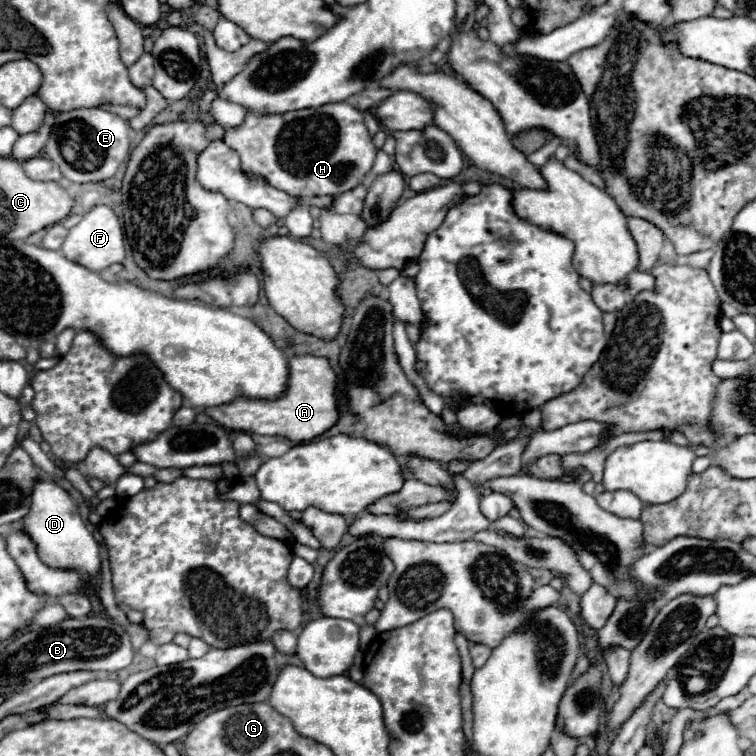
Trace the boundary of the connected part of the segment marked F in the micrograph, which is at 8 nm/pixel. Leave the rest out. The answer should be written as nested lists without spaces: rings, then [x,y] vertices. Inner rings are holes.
[[[94,206],[90,212],[86,212],[84,218],[74,228],[68,230],[68,236],[62,246],[62,254],[68,260],[82,264],[94,272],[100,272],[116,262],[122,262],[124,260],[124,232],[114,210],[108,206]]]

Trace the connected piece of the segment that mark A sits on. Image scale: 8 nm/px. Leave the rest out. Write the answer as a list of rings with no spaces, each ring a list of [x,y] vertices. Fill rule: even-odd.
[[[310,354],[292,356],[288,360],[288,384],[284,396],[278,396],[276,400],[252,400],[246,396],[236,396],[236,400],[206,408],[204,412],[228,430],[282,436],[292,442],[308,442],[326,432],[338,420],[334,388],[336,374],[326,358],[316,358]]]

